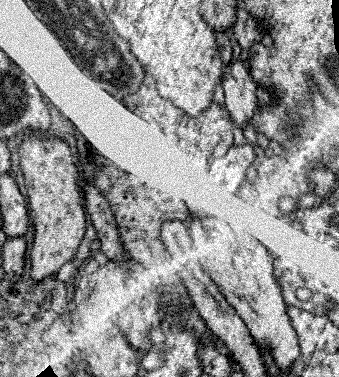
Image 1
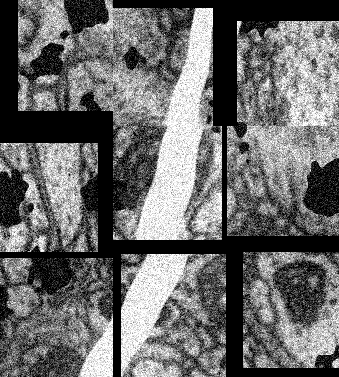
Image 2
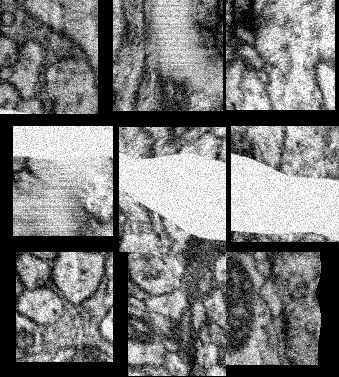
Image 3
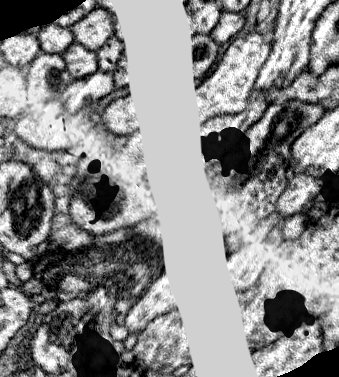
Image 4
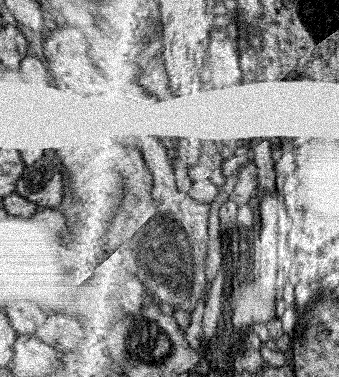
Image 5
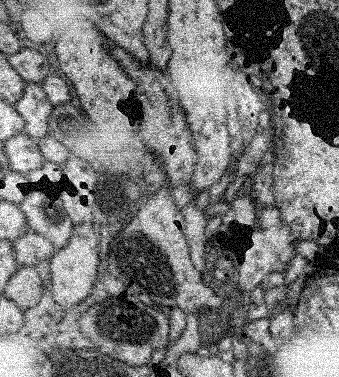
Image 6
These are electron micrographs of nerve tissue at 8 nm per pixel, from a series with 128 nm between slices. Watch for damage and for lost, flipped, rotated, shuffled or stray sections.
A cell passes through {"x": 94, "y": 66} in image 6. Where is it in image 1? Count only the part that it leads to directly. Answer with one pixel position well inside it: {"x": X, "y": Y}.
{"x": 47, "y": 164}

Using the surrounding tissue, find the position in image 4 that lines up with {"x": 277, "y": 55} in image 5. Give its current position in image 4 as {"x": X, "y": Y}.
{"x": 325, "y": 242}

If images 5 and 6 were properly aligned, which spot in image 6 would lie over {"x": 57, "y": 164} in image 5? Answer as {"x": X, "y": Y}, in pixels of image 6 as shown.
{"x": 76, "y": 112}

